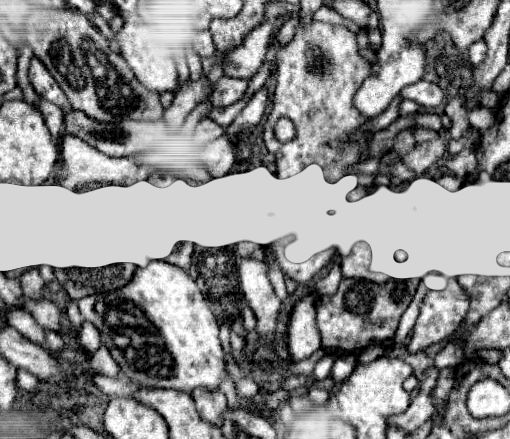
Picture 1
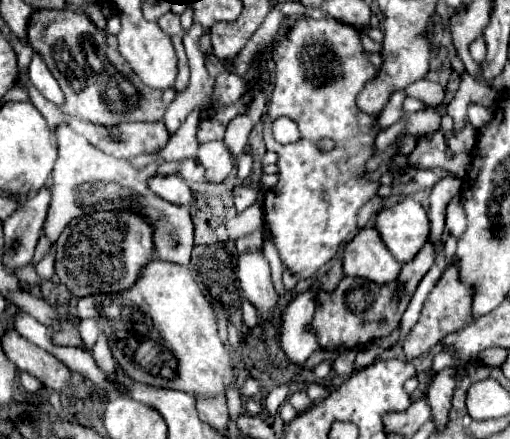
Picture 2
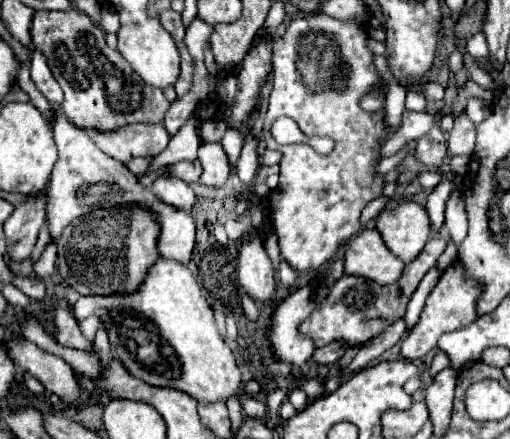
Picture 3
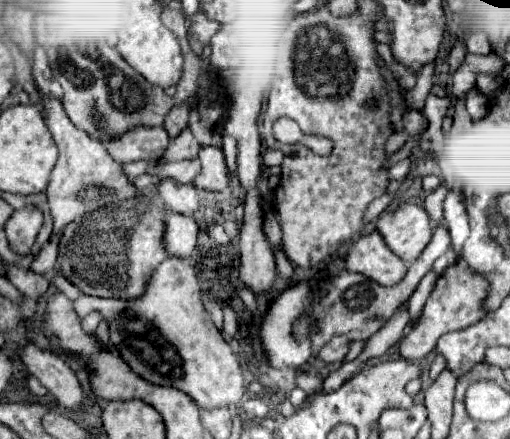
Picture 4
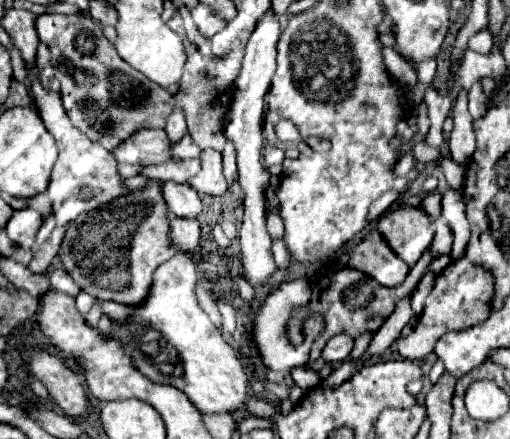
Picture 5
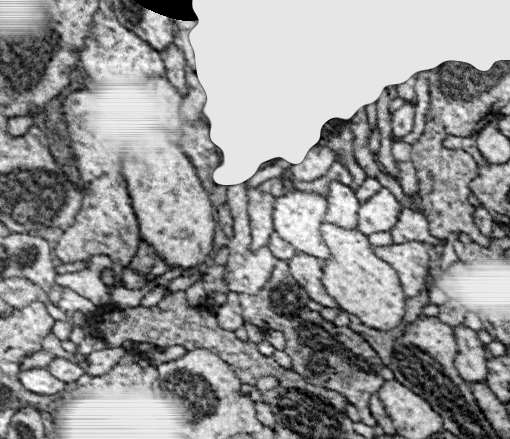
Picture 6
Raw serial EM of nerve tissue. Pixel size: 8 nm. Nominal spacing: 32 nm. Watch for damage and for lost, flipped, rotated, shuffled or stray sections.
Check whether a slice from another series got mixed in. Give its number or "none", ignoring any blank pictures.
6

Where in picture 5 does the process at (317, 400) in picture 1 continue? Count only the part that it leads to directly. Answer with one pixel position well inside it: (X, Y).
(306, 378)

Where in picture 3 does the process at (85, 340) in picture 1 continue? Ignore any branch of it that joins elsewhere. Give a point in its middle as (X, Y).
(89, 327)

